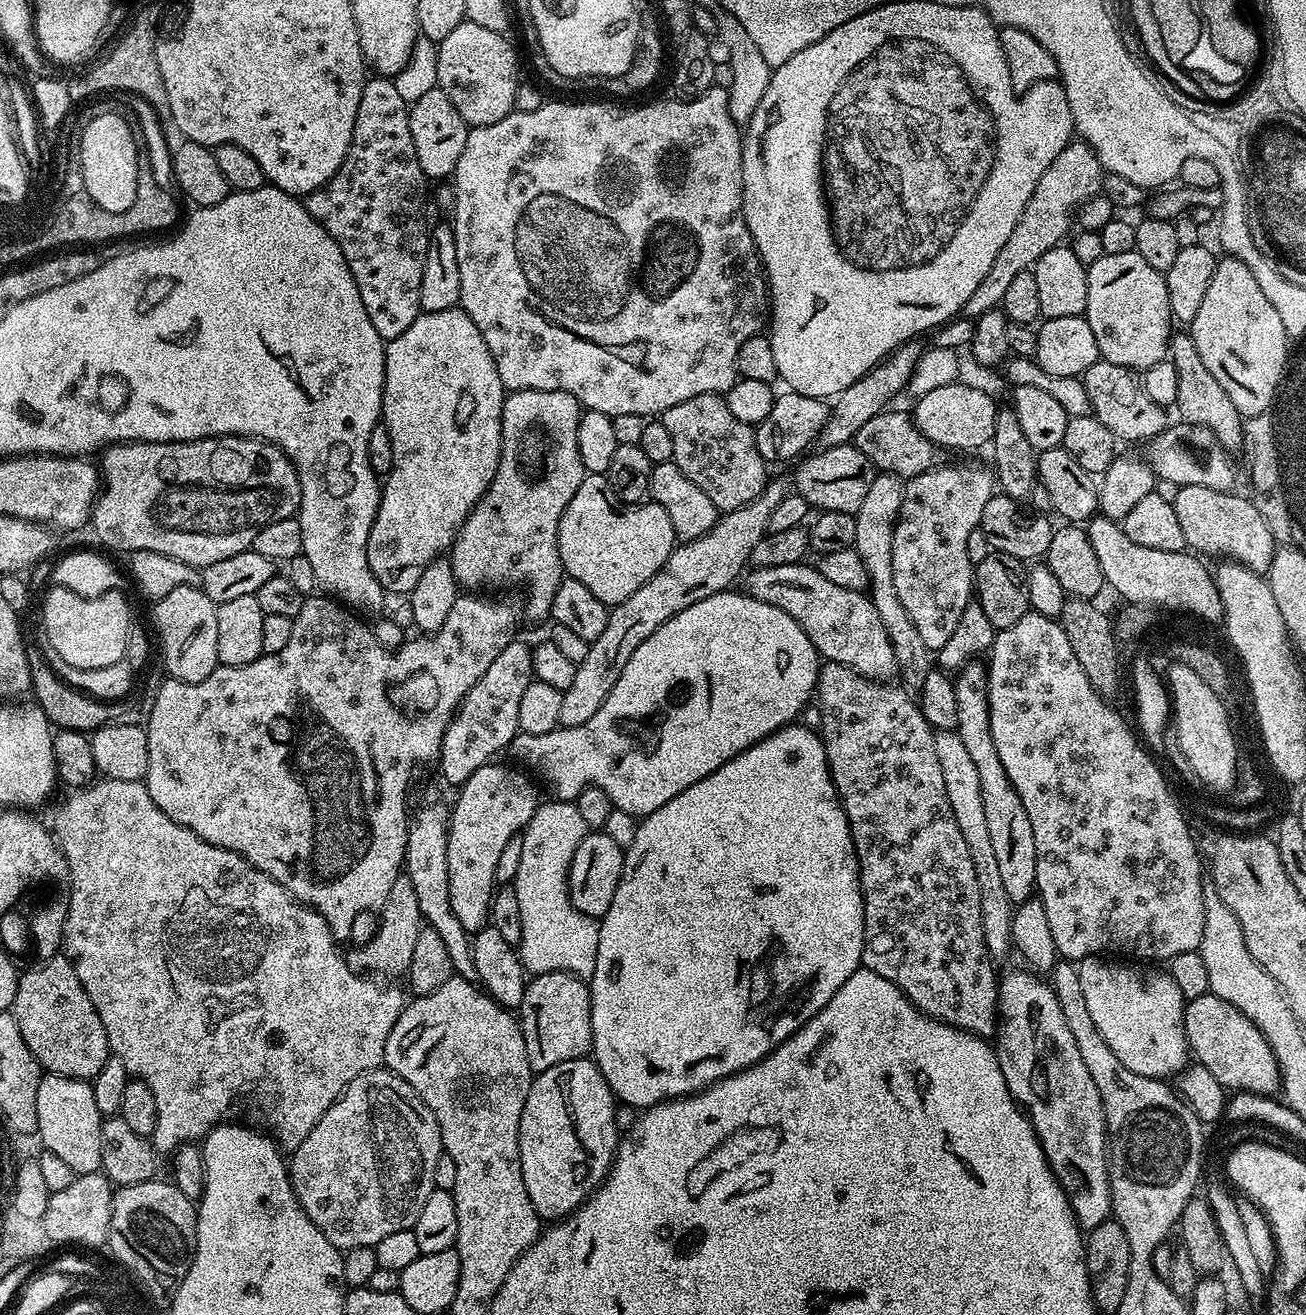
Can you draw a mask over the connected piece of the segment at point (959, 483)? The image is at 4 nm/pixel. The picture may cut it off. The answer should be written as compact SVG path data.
M944 464L926 470L922 474L911 477L904 484L904 497L902 498L902 506L900 514L896 518L894 526L894 534L892 535L892 573L894 574L894 590L898 590L898 599L902 602L902 607L906 609L906 614L910 614L910 622L914 622L914 626L918 629L918 634L922 638L922 642L926 642L926 646L930 650L939 650L946 645L954 630L958 627L959 619L962 618L962 612L966 610L968 604L974 596L974 565L970 562L970 558L966 554L966 541L970 538L970 534L979 528L980 519L982 518L982 510L985 509L988 502L994 495L994 476L987 468L984 469L980 464Z

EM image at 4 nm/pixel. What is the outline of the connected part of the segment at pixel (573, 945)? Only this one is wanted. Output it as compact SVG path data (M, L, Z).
M551 798L537 803L530 822L522 833L522 859L518 874L510 887L518 894L518 911L522 917L522 938L518 945L525 973L541 976L547 972L569 972L581 980L591 981L598 962L600 925L579 912L570 902L568 875L574 850L590 829L570 800Z

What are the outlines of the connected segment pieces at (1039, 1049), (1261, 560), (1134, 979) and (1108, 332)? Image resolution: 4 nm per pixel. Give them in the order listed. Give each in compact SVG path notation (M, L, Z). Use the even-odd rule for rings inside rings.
M1032 970L1023 971L1006 973L998 984L996 1057L1012 1099L1026 1109L1032 1121L1048 1165L1068 1195L1072 1213L1081 1229L1091 1230L1109 1219L1112 1210L1102 1098L1082 1054L1078 1054L1078 1042L1062 1018L1062 1006L1058 1006L1051 983Z
M1182 485L1174 493L1176 496L1171 497L1174 514L1178 514L1184 543L1193 553L1204 558L1220 556L1216 558L1267 573L1278 545L1270 534L1270 526L1266 526L1266 518L1258 514L1247 495L1235 496L1235 491L1219 492L1204 485Z
M1103 955L1087 956L1084 960L1079 961L1080 981L1082 982L1082 995L1086 998L1086 1006L1090 1009L1090 1019L1094 1021L1094 1026L1098 1030L1098 1034L1102 1034L1102 1038L1106 1042L1106 1046L1110 1046L1110 1050L1114 1050L1114 1058L1118 1058L1118 1062L1122 1062L1122 1066L1126 1066L1126 1070L1134 1070L1134 1074L1142 1074L1149 1076L1155 1080L1161 1078L1175 1077L1184 1071L1190 1063L1190 1049L1188 1047L1188 1039L1186 1038L1186 1030L1184 1029L1184 1005L1186 1003L1182 990L1178 990L1178 985L1174 982L1174 978L1170 978L1167 970L1160 966L1145 966L1140 962L1124 962L1128 964L1119 964L1119 959L1105 958Z
M1135 251L1104 255L1098 262L1087 265L1087 270L1084 315L1088 317L1090 330L1094 330L1100 359L1133 370L1149 368L1165 359L1168 342L1174 335L1174 321L1164 273L1154 270Z

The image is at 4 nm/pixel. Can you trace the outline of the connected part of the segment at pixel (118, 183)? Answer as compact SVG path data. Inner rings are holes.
M116 113L102 114L89 124L83 125L79 133L82 152L82 178L84 186L90 186L98 196L96 203L102 210L125 212L134 206L134 198L138 194L138 150L134 146L134 134L130 134L130 126L124 117Z

